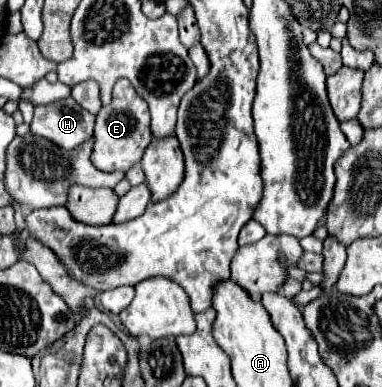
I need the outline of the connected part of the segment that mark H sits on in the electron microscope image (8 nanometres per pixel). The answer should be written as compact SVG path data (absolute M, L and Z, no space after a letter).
M72 97L34 107L30 131L64 149L74 149L92 135L94 115L82 109Z

